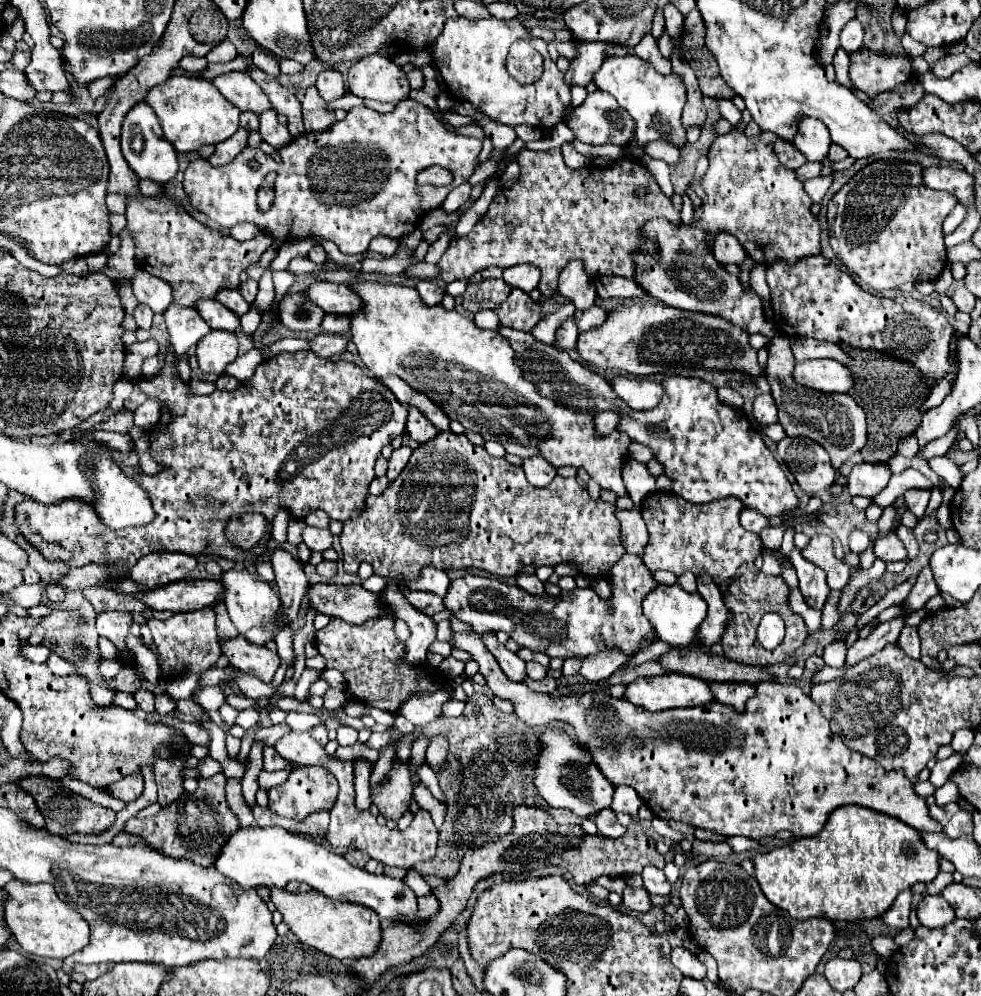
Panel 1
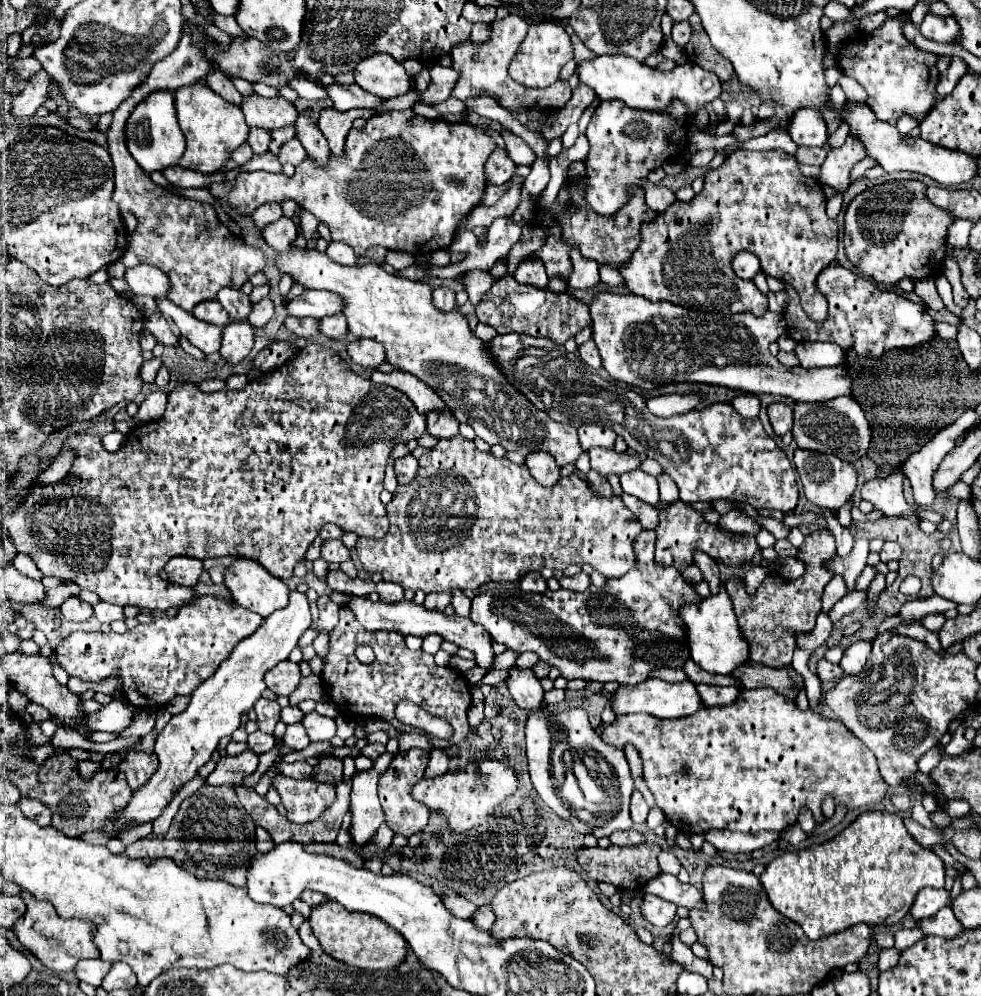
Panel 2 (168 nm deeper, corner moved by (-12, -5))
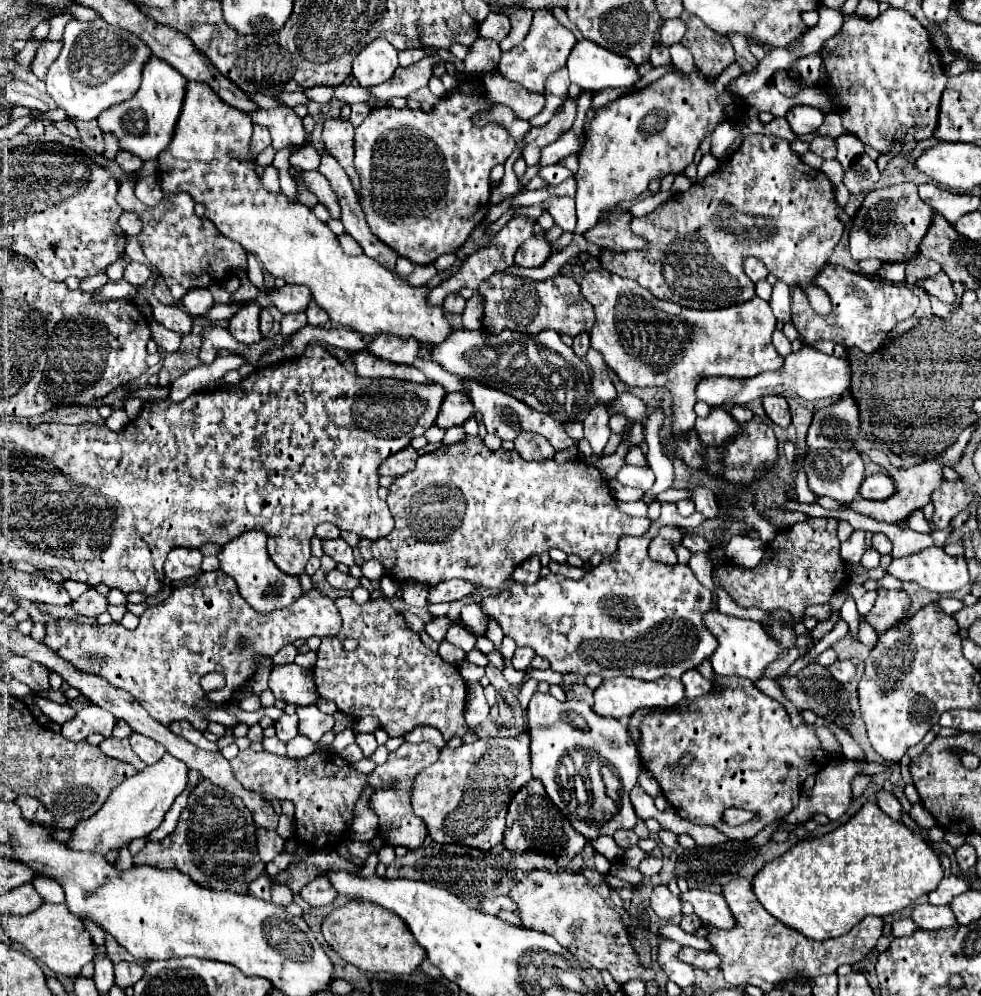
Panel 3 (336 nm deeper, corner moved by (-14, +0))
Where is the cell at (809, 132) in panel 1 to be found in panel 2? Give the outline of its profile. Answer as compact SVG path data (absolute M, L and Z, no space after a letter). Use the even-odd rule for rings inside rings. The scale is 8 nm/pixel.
M808 107L792 113L788 123L788 133L792 141L800 147L824 147L828 141L826 123L820 111L814 111Z

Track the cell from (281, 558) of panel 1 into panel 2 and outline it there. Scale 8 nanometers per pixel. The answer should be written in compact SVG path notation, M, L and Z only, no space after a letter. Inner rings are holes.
M294 591L290 593L288 607L284 607L282 611L274 611L270 617L264 619L262 629L258 629L258 633L252 633L250 637L242 639L232 649L232 653L228 655L226 661L222 661L218 671L192 693L192 701L188 709L180 715L174 715L170 723L164 727L164 731L158 735L154 745L154 751L160 759L158 769L142 787L138 787L132 793L128 805L116 811L110 821L106 821L106 825L102 827L104 833L120 833L130 823L132 825L152 823L162 815L172 795L184 783L194 779L198 769L210 759L212 751L218 747L220 737L232 735L238 729L240 715L244 711L250 711L256 699L266 689L264 685L266 671L270 671L280 661L288 659L288 655L296 647L302 633L310 627L310 623L312 623L312 617L310 617L308 599L304 593Z

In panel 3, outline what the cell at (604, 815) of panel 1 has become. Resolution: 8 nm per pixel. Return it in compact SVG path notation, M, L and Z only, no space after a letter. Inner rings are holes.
M616 830L614 832L614 840L622 848L632 848L632 846L638 844L638 836L636 836L634 830Z

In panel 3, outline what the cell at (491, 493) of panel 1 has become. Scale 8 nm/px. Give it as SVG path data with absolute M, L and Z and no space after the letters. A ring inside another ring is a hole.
M466 434L462 442L456 442L456 444L448 444L448 446L440 446L438 450L434 452L428 452L428 454L422 454L416 462L416 468L404 476L398 476L392 480L392 486L388 488L390 494L388 494L388 508L390 512L394 514L394 520L396 520L396 526L394 530L384 536L384 538L378 538L378 540L366 540L362 538L358 542L358 550L362 554L364 560L378 560L386 574L392 576L394 580L398 582L420 582L420 584L426 584L426 586L436 586L444 580L450 580L450 578L462 578L462 580L468 580L470 584L474 586L482 586L482 588L498 588L502 586L506 580L510 580L512 572L516 566L520 566L524 560L532 558L532 556L540 556L542 552L548 552L550 548L560 548L562 552L566 554L576 554L580 556L584 562L588 562L594 552L600 552L604 556L604 560L608 556L616 556L616 548L618 548L618 540L620 536L628 536L628 534L644 534L648 532L648 526L650 526L650 518L634 518L634 516L628 516L624 512L620 512L618 508L618 502L616 498L612 496L610 488L608 488L608 482L604 480L604 476L600 474L598 468L582 462L582 460L570 460L570 462L564 462L564 464L556 464L554 460L538 460L538 462L526 462L516 450L488 450L488 446L484 444L484 440L480 436L470 436Z

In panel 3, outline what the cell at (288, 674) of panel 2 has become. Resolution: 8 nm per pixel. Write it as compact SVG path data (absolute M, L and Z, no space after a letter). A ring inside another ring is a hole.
M278 664L270 672L270 690L278 700L286 700L288 704L308 706L318 702L316 684L312 680L312 672L300 668L298 664Z

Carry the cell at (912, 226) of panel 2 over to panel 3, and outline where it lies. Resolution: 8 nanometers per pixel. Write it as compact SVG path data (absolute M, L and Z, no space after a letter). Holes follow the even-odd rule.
M902 182L866 194L850 228L850 254L856 262L877 258L883 263L910 262L920 256L920 240L932 224L932 208L918 196L914 182Z

